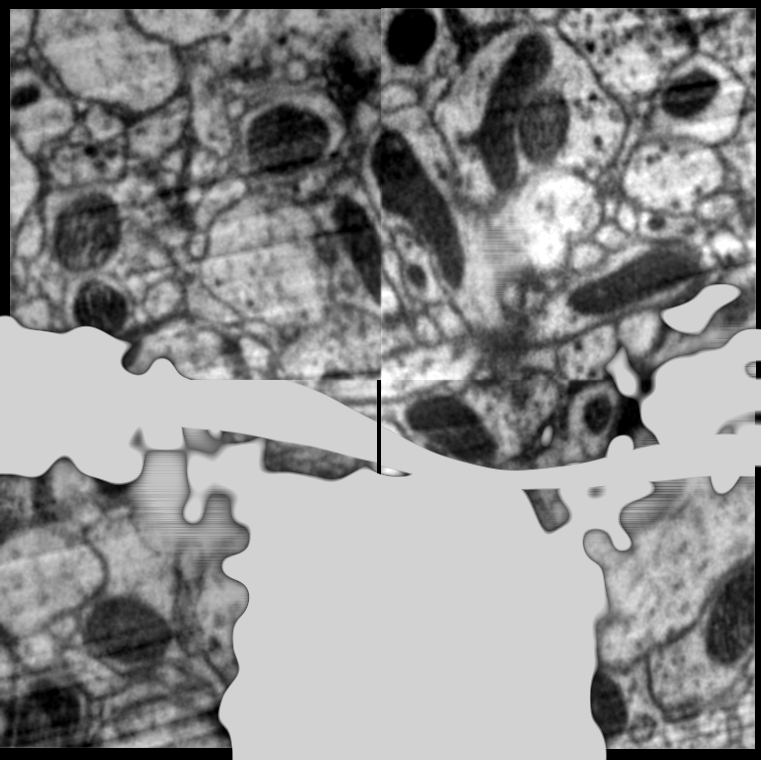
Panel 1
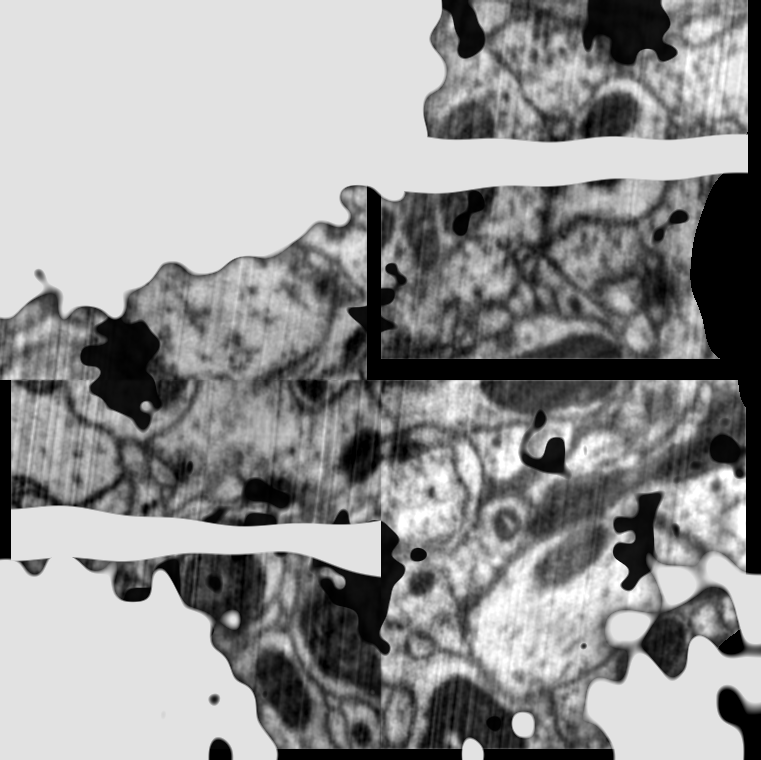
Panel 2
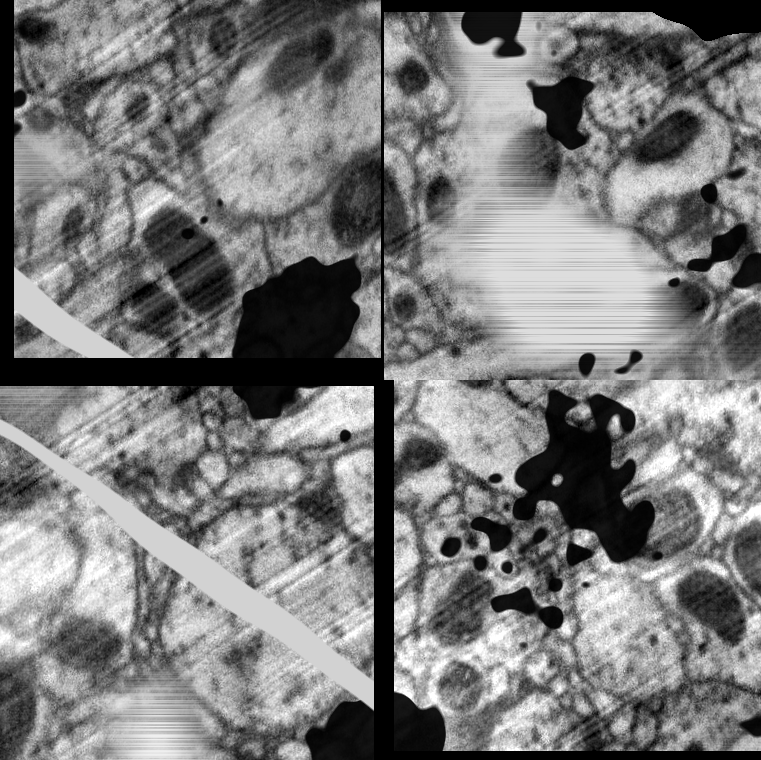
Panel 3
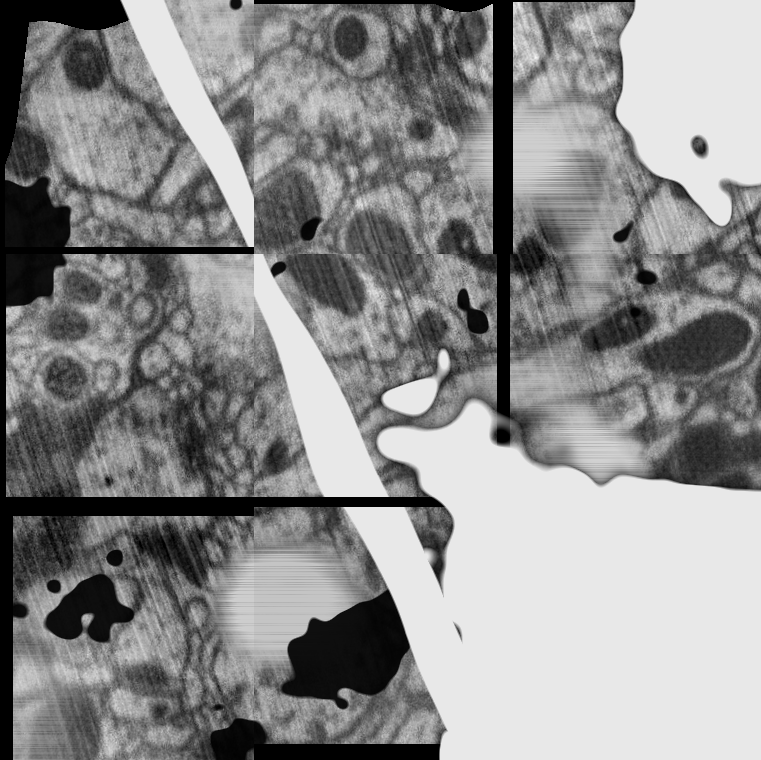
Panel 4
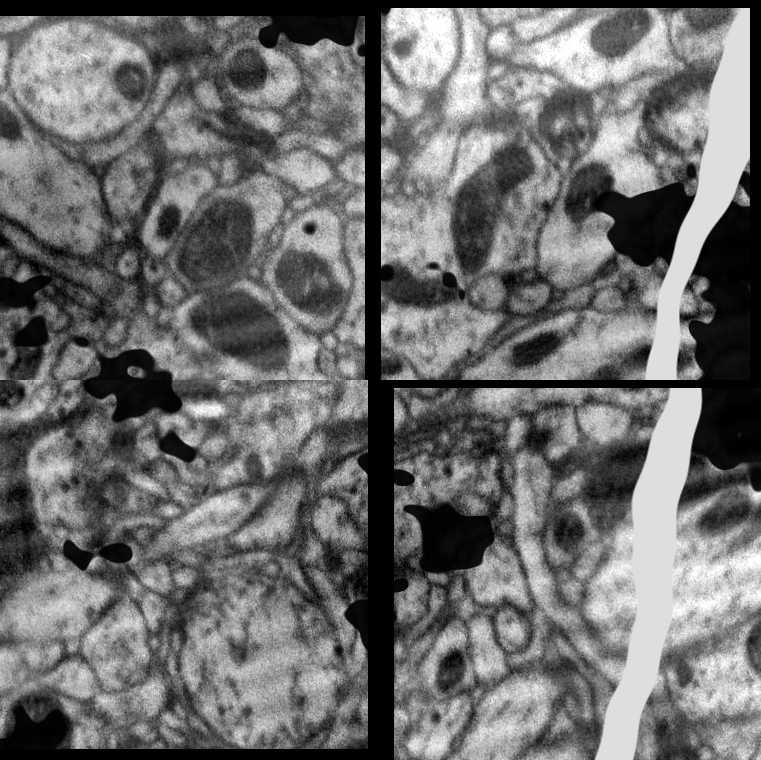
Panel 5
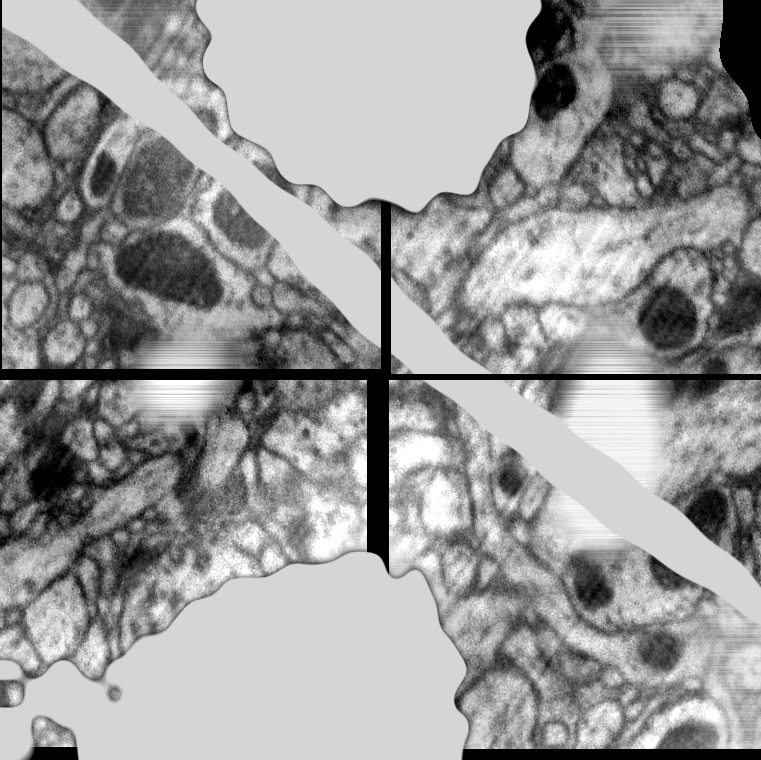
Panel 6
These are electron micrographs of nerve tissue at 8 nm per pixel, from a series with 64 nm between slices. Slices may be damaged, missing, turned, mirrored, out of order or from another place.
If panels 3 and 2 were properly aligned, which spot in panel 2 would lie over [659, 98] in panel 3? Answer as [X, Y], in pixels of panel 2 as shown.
[593, 79]

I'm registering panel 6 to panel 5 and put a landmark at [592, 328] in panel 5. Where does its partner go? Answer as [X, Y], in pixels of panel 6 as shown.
[570, 229]

